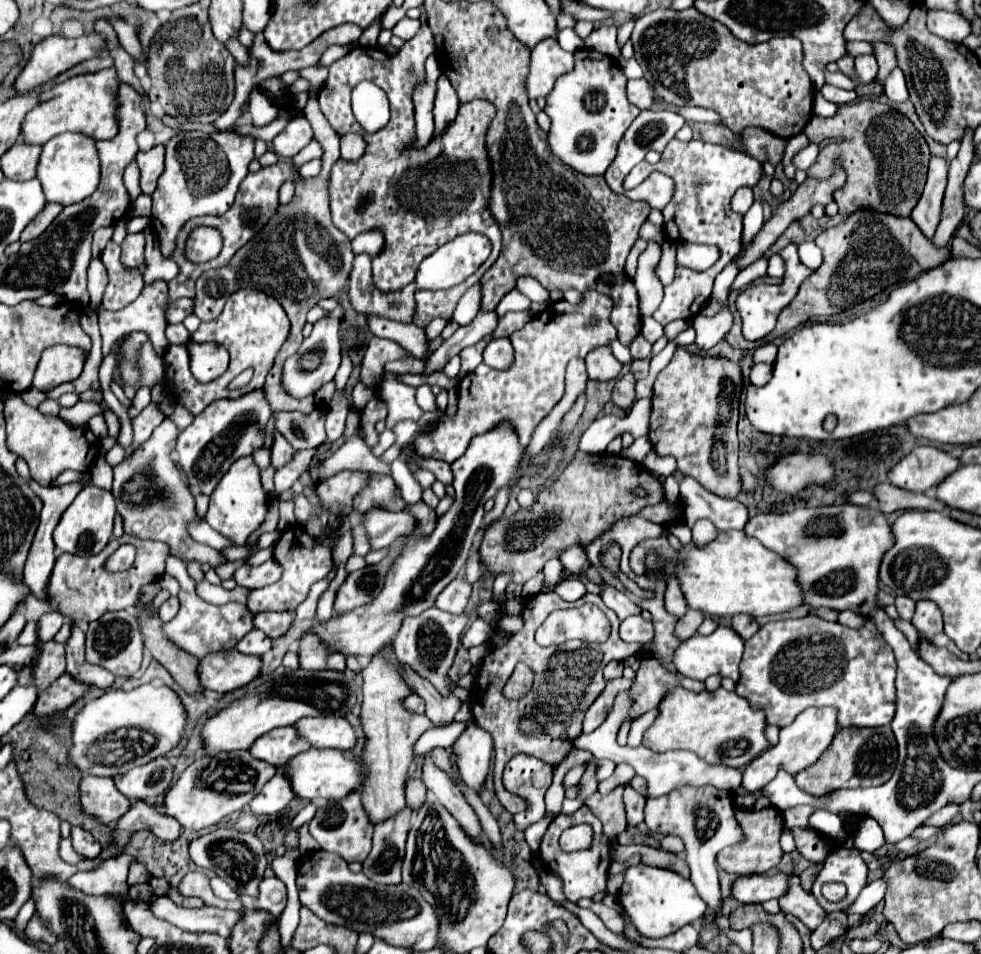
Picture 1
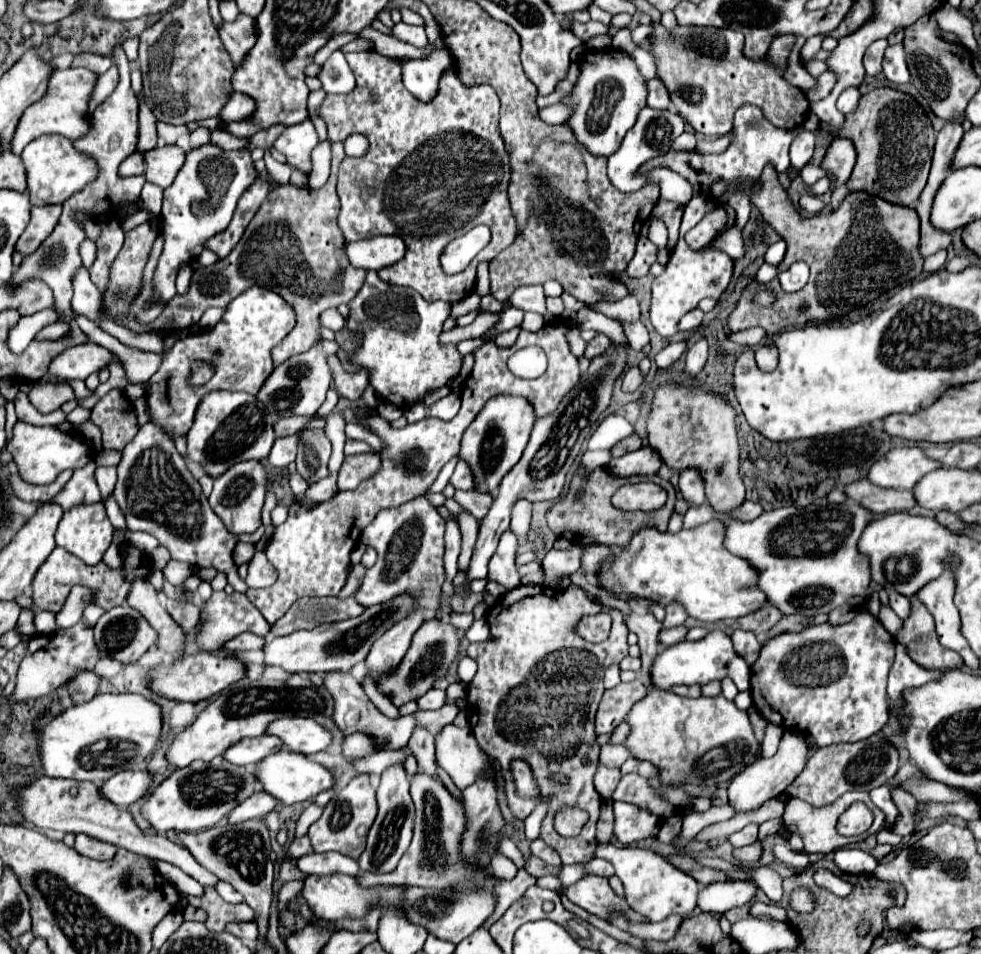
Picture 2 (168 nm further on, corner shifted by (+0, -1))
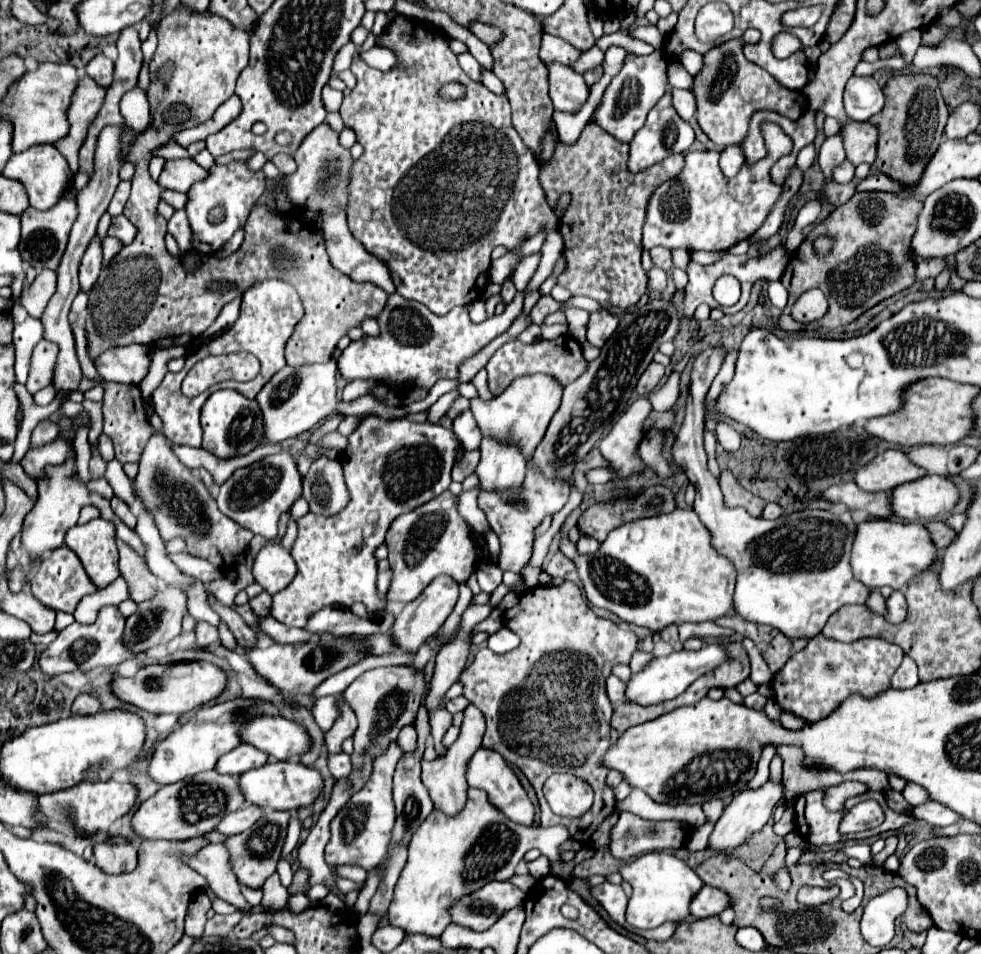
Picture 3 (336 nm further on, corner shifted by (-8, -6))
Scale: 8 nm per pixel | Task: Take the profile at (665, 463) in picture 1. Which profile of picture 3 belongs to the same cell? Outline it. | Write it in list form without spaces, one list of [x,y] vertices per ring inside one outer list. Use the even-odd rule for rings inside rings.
[[[576,508],[567,517],[561,527],[562,539],[558,550],[566,554],[570,560],[576,562],[580,570],[580,578],[584,584],[584,592],[588,600],[594,606],[606,608],[620,616],[624,622],[632,622],[636,626],[646,626],[652,631],[642,640],[642,649],[645,652],[652,652],[654,643],[652,637],[668,624],[682,624],[682,622],[716,622],[722,616],[730,616],[734,612],[734,584],[736,584],[736,568],[734,564],[716,552],[712,546],[710,532],[702,526],[700,518],[694,510],[674,510],[672,514],[656,514],[652,518],[634,520],[630,524],[614,528],[600,550],[594,556],[578,556],[576,544],[570,542],[568,532],[576,526],[582,510]]]

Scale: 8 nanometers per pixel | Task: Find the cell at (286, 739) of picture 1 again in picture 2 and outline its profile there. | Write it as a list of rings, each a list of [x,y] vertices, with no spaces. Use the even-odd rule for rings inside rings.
[[[260,735],[254,739],[242,739],[234,743],[234,747],[228,747],[222,757],[234,765],[256,765],[262,761],[266,755],[280,751],[284,743],[278,737],[272,735]]]

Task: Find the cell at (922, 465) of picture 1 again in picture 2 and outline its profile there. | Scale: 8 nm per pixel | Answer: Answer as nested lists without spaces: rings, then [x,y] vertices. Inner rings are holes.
[[[894,447],[870,467],[868,481],[878,487],[912,489],[926,473],[942,467],[918,447]]]

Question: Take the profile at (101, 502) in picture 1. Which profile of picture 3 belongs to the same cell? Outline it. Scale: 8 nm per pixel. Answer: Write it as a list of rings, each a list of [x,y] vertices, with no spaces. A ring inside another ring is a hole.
[[[104,518],[76,524],[66,532],[66,546],[80,558],[90,580],[104,588],[120,576],[116,530]]]

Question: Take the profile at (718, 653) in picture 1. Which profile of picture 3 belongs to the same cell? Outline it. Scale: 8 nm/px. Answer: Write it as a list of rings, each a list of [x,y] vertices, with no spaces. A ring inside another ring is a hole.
[[[704,644],[698,652],[680,650],[680,652],[672,652],[670,656],[664,656],[664,658],[654,658],[642,672],[634,674],[630,678],[630,682],[626,684],[626,700],[648,706],[648,704],[658,704],[658,702],[676,698],[696,678],[700,678],[706,672],[712,672],[716,666],[724,664],[726,660],[728,660],[728,650],[724,644]]]

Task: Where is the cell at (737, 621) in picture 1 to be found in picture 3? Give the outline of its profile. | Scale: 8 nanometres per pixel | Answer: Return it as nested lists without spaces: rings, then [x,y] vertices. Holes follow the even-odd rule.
[[[742,640],[742,646],[744,646],[744,650],[746,650],[748,658],[750,658],[750,670],[752,670],[752,672],[750,672],[750,680],[752,680],[756,686],[770,682],[772,672],[770,672],[770,668],[768,668],[766,660],[762,658],[762,652],[758,650],[758,646],[756,646],[752,640]]]

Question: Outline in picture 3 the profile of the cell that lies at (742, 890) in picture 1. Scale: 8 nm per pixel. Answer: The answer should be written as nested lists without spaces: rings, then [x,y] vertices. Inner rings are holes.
[[[704,884],[704,888],[694,896],[690,904],[690,912],[696,918],[710,918],[710,916],[718,916],[732,904],[734,900],[730,900],[730,896],[724,890]]]

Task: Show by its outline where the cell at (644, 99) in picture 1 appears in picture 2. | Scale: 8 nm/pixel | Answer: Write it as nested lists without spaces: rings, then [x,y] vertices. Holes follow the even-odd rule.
[[[662,79],[648,81],[648,105],[654,109],[668,109],[670,107],[670,95],[668,95]]]

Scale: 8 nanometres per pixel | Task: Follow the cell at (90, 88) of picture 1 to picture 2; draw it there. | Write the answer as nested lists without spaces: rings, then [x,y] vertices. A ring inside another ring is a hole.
[[[84,67],[54,69],[50,79],[48,79],[48,89],[42,95],[42,99],[32,103],[26,109],[26,113],[20,117],[20,123],[18,123],[14,139],[12,139],[12,153],[20,155],[22,149],[30,141],[34,141],[34,139],[38,139],[40,135],[46,135],[46,133],[58,133],[58,135],[64,135],[70,141],[86,135],[86,131],[88,131],[86,103],[88,103],[92,89],[94,89],[94,83],[96,83],[96,75],[88,69],[84,69]]]

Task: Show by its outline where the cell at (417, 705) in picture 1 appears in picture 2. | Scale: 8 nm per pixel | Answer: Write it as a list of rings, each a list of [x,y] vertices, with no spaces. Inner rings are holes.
[[[432,687],[426,695],[422,695],[418,699],[420,709],[440,709],[446,703],[446,691],[444,689],[436,689]]]

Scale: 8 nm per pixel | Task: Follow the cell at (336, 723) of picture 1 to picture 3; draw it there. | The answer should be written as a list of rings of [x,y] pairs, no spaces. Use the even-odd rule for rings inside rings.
[[[260,716],[258,720],[250,720],[242,730],[242,740],[262,748],[276,760],[298,760],[312,750],[308,732],[300,724],[282,716]]]

